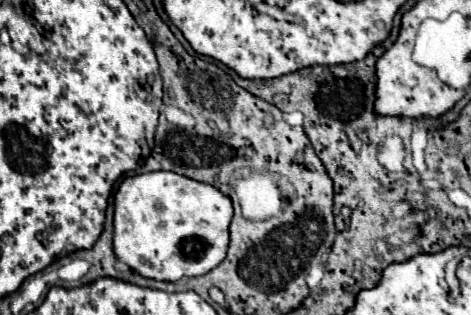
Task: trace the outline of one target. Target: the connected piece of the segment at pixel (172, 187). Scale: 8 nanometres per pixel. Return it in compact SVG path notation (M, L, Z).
M148 172L126 178L116 192L114 254L144 278L176 282L182 276L202 276L216 268L228 250L228 226L232 202L210 184L202 184L176 172Z

